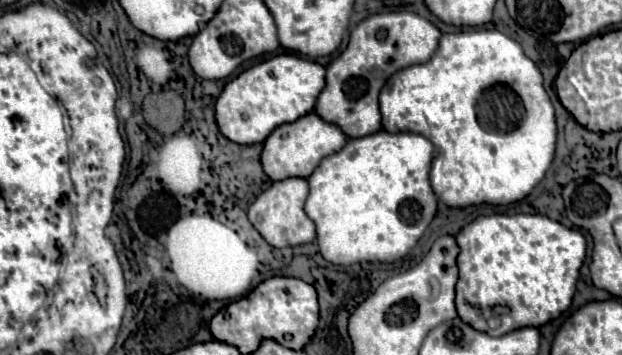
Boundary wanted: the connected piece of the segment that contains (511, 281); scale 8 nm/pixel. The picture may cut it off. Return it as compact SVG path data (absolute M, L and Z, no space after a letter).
M520 213L516 216L492 214L480 216L470 224L466 224L456 236L456 242L460 246L460 256L458 256L460 278L456 284L456 310L460 320L472 326L474 330L486 332L490 336L502 336L524 326L538 328L558 318L572 304L578 272L586 256L586 238L582 236L582 232L566 228L560 222L554 222L542 214Z

